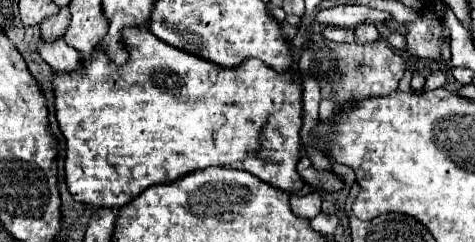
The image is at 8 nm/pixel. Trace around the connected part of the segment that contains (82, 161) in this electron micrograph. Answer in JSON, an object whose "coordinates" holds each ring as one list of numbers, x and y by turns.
{"coordinates":[[125,28,123,40,129,50,125,66,113,66,101,50,95,50,83,60,83,74,57,74,53,80,57,94,57,120,67,138,65,178,69,192,77,202,121,208,153,184,173,182,187,172,209,166,247,170,285,192,303,188,295,164,271,162,259,156,265,126,269,124,271,114,279,108,289,108,289,112,293,108,293,120,287,120,285,124,293,124,295,148,299,148,297,134,303,124,303,78,297,72,275,72,271,66,253,58,235,68,219,68,215,62,161,42,155,34,143,28]]}

